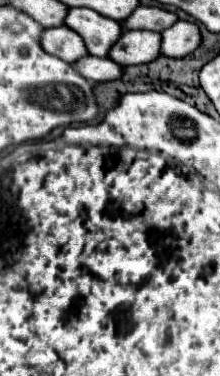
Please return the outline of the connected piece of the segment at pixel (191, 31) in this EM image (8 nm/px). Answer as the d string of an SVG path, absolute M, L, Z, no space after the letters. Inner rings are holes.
M177 21L161 33L161 55L181 59L199 47L199 27L191 21Z

